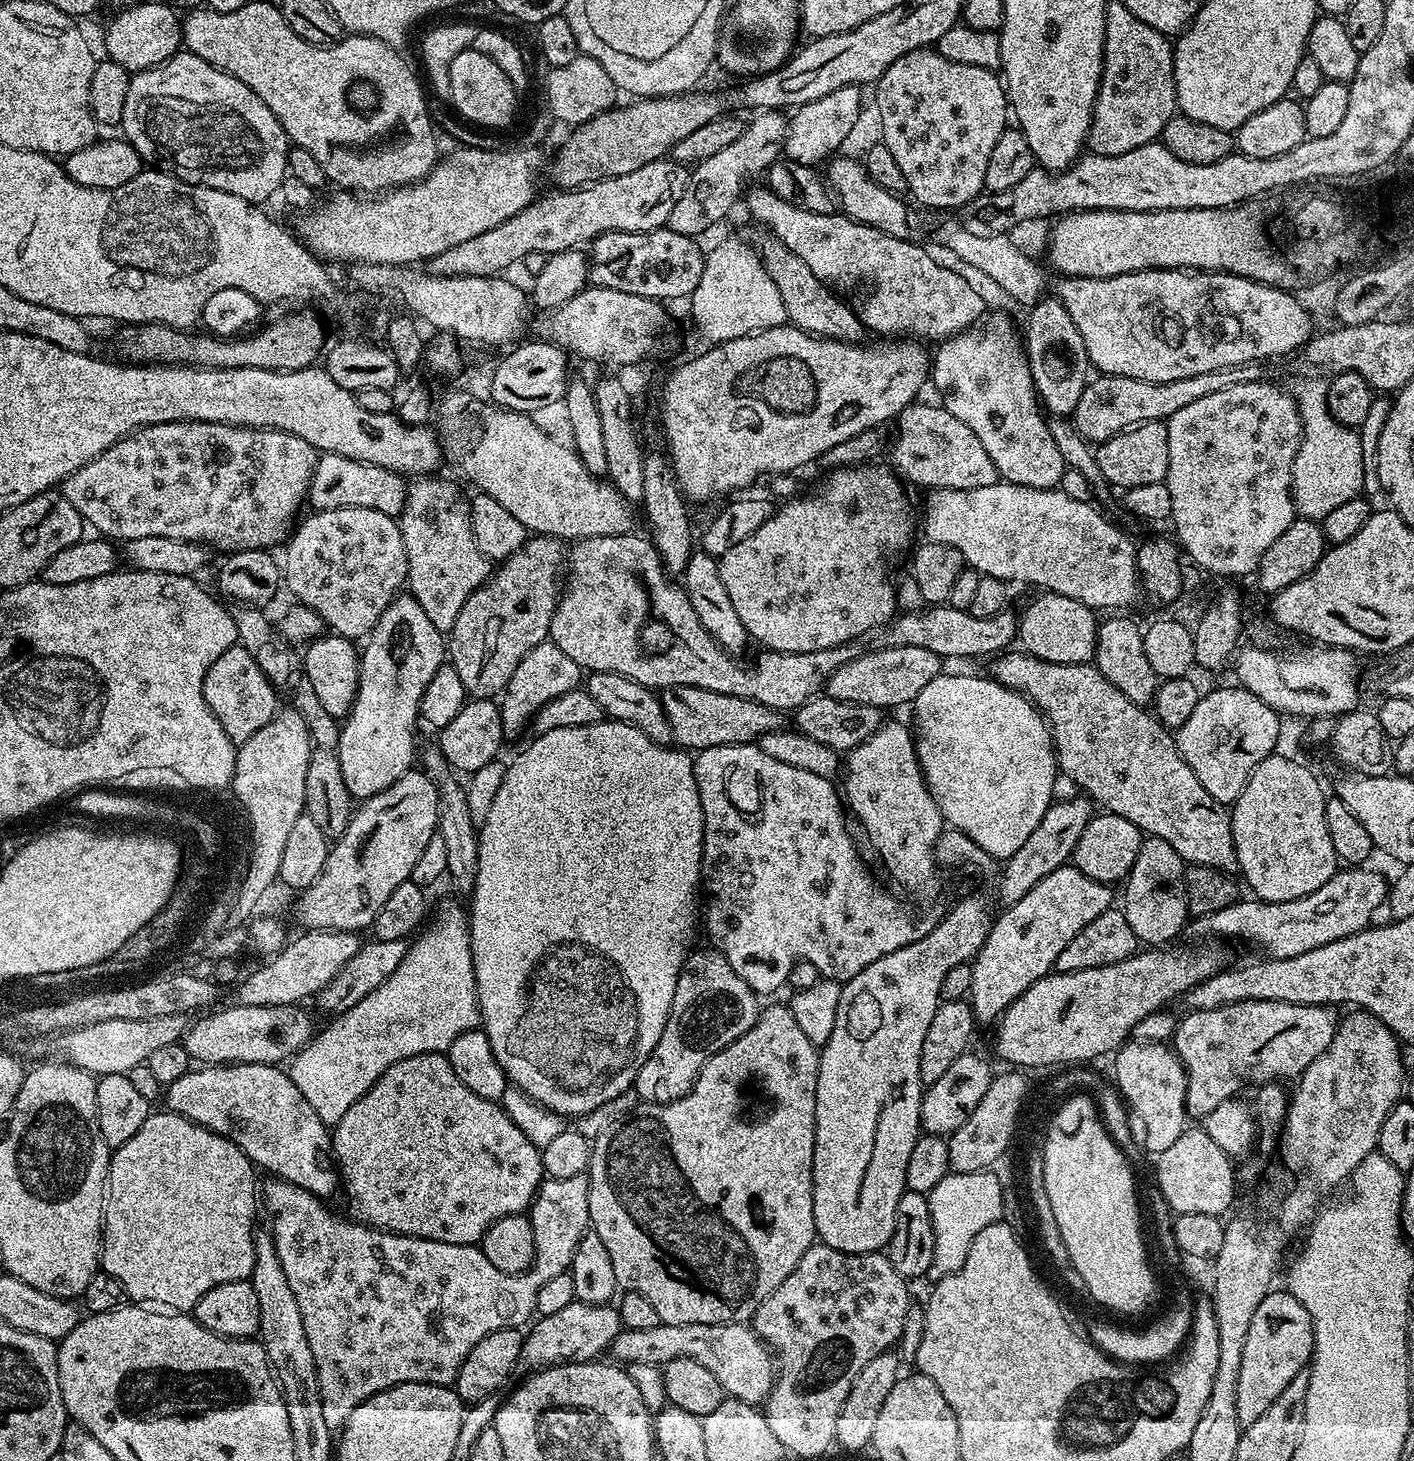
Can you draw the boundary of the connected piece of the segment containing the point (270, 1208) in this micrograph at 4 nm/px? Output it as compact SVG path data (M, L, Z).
M587 1175L574 1178L560 1178L554 1180L545 1178L540 1182L540 1189L536 1192L530 1205L530 1219L534 1230L534 1242L536 1243L536 1260L524 1272L518 1275L502 1274L502 1270L487 1260L486 1254L475 1244L451 1244L450 1242L438 1242L437 1240L422 1240L414 1236L401 1236L395 1232L385 1232L378 1228L357 1222L355 1219L343 1220L335 1216L327 1208L321 1197L310 1194L298 1186L294 1186L285 1180L275 1178L265 1179L262 1184L262 1208L268 1211L268 1224L274 1242L274 1250L278 1252L278 1262L282 1262L282 1270L286 1273L286 1282L290 1282L290 1290L294 1290L294 1298L298 1301L298 1310L302 1310L302 1326L306 1326L306 1342L310 1342L310 1351L314 1353L314 1366L318 1370L318 1386L322 1398L322 1415L326 1418L326 1426L333 1430L344 1427L346 1418L364 1400L370 1399L374 1394L385 1392L399 1384L409 1382L422 1382L423 1384L443 1384L452 1386L456 1383L456 1375L470 1350L486 1338L494 1330L503 1328L520 1328L527 1325L533 1319L536 1312L536 1299L538 1290L550 1282L550 1278L558 1278L558 1274L569 1271L572 1259L576 1253L578 1242L584 1233L589 1231L590 1202L588 1201Z

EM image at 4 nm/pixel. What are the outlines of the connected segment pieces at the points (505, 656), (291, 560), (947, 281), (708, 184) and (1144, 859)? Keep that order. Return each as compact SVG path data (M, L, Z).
M529 535L524 545L514 554L495 565L494 571L483 588L474 590L458 610L458 618L452 631L446 636L446 656L458 670L465 693L472 698L496 698L503 693L510 682L510 674L518 662L526 658L534 646L548 639L553 610L556 608L558 593L562 588L562 565L566 560L566 548L555 536Z
M361 508L313 511L311 515L305 515L295 525L286 541L284 560L282 556L283 587L292 591L293 601L317 612L335 635L345 636L353 642L359 641L359 636L367 637L376 628L378 618L382 618L386 606L396 599L408 579L406 550L399 523L391 516L378 514L378 510Z
M767 186L749 187L746 200L747 196L749 214L762 227L768 228L764 230L783 242L791 252L798 254L798 258L802 258L802 262L806 262L806 266L814 270L822 283L837 293L853 292L856 295L856 314L869 333L882 332L882 336L886 338L907 334L924 342L943 342L972 327L985 315L985 304L978 298L977 292L958 274L942 270L933 263L926 254L923 243L915 244L912 238L886 234L886 230L874 230L874 226L866 226L843 214L810 214L810 210L802 210L798 206L790 206L790 202L782 202L782 198L778 198L778 194L774 194Z
M760 110L753 116L756 117L745 123L742 134L736 141L730 142L730 146L725 146L723 150L718 150L718 154L714 154L714 158L706 158L691 169L690 179L682 198L678 198L678 202L674 202L674 210L670 210L670 218L666 225L670 230L674 230L674 234L686 234L693 238L703 237L703 232L710 231L719 220L727 218L728 211L735 206L739 196L741 199L742 191L746 186L744 179L754 175L755 172L763 173L773 162L781 159L784 151L784 136L788 133L788 120L785 113L780 110Z
M1157 836L1141 839L1138 858L1134 858L1134 866L1130 870L1124 888L1124 904L1122 910L1126 914L1126 922L1130 922L1130 930L1137 934L1144 932L1180 932L1185 931L1190 920L1188 899L1184 874L1186 865L1178 850Z

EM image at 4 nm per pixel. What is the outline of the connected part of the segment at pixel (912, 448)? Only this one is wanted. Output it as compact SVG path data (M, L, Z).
M920 403L909 404L895 421L896 437L890 440L891 467L909 485L921 484L924 490L974 490L978 486L997 483L1000 471L994 462L990 462L990 454L986 454L974 430L970 430L966 422L958 422L958 418L954 418L954 414L950 414L943 406Z

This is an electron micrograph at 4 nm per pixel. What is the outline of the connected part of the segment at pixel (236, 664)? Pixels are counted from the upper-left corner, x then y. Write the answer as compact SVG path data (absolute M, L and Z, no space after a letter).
M239 642L225 650L218 662L210 666L204 679L204 697L206 706L210 706L214 718L222 724L222 730L226 730L232 743L237 746L244 744L250 734L258 734L258 730L273 720L278 711L276 688Z

